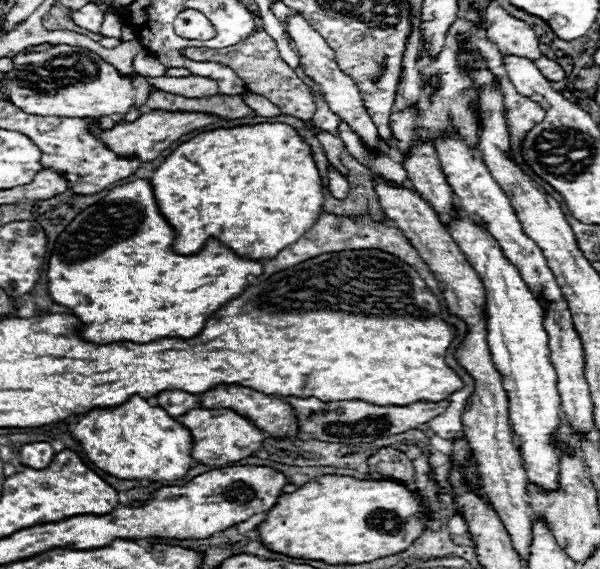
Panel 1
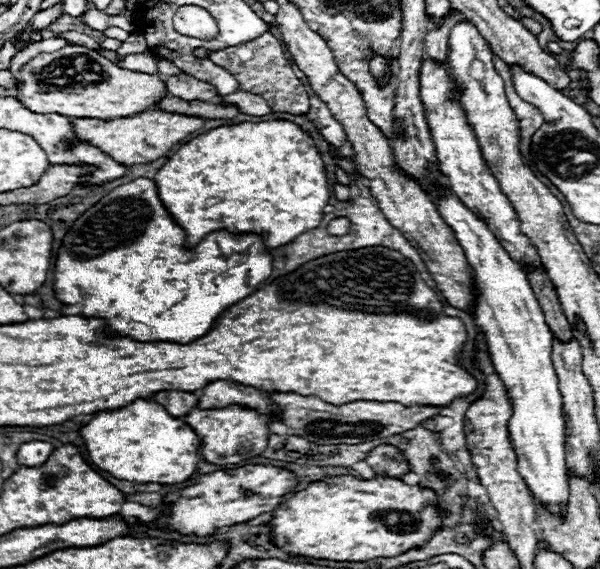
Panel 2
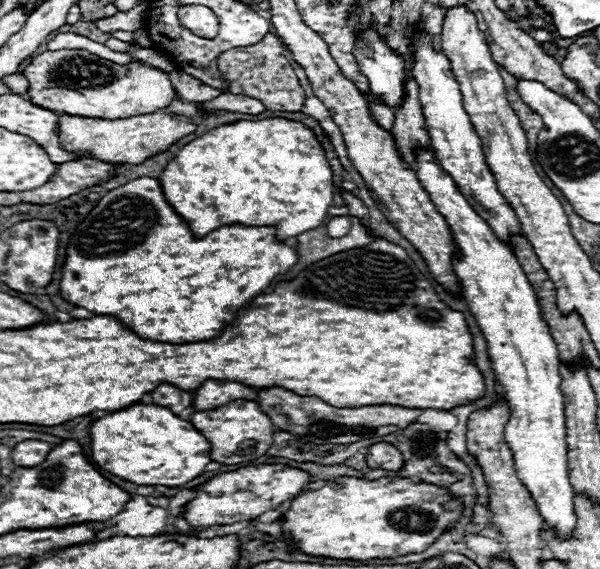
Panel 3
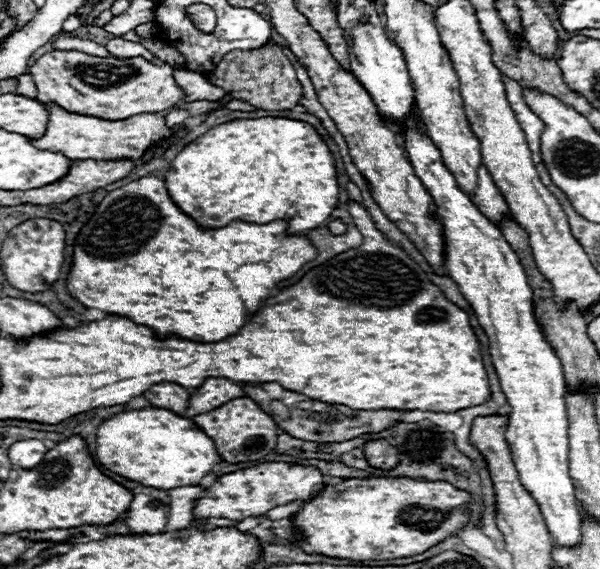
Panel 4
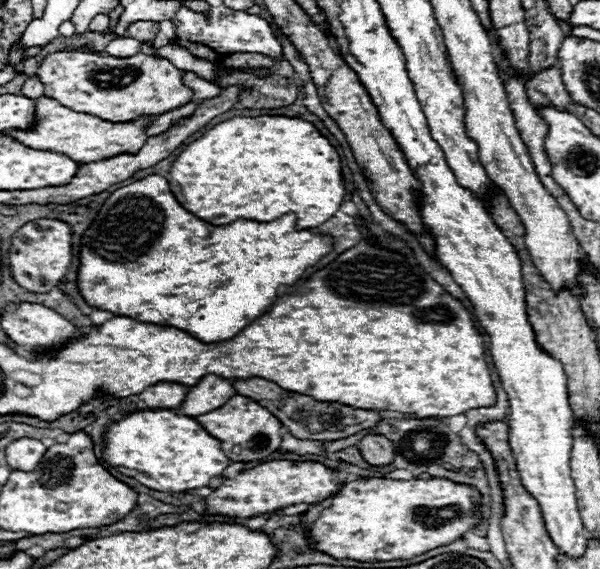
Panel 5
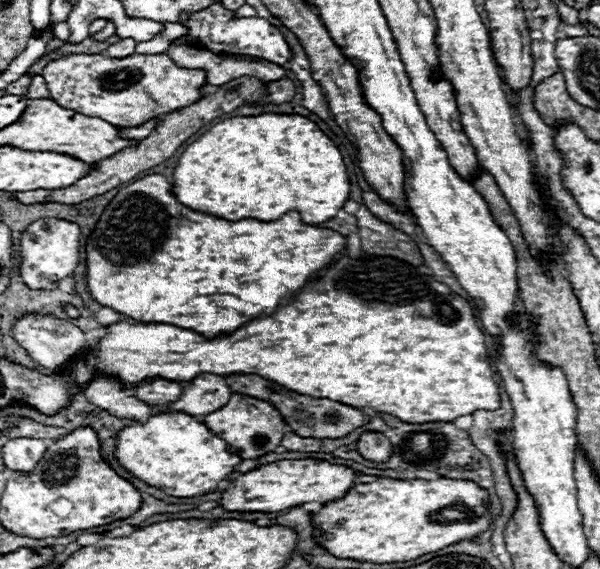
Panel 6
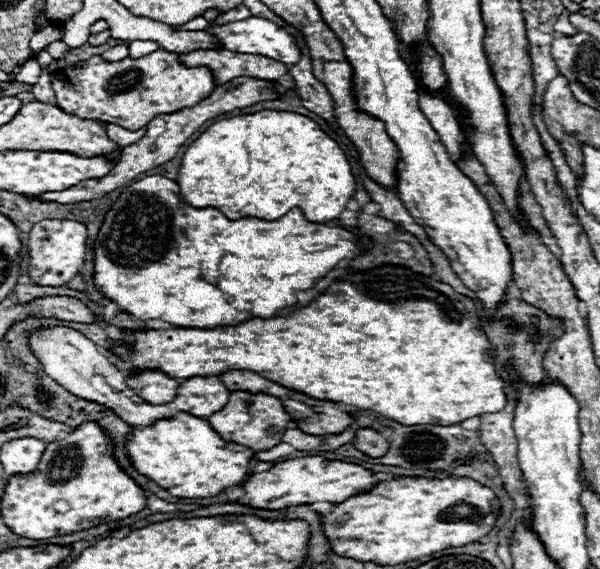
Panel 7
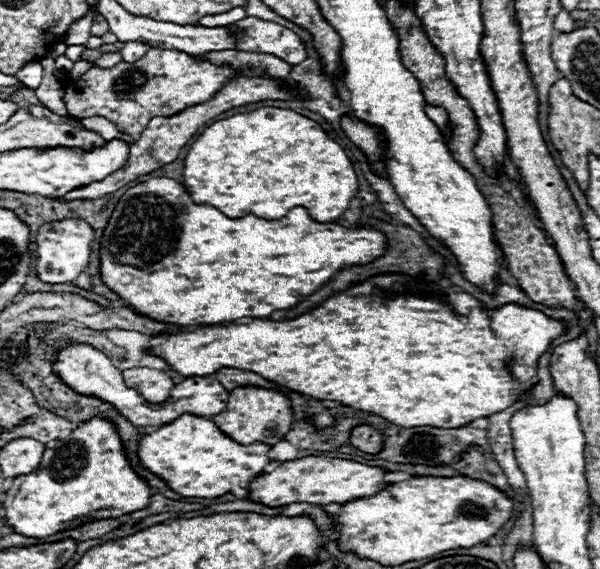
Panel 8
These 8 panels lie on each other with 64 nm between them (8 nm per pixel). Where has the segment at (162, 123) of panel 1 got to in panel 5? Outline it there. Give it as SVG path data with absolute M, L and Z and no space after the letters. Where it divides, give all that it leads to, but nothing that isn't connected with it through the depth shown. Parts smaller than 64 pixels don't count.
M42 96L42 98L34 100L34 104L36 104L34 126L26 128L26 130L12 128L12 132L4 132L4 134L12 136L14 140L22 142L28 148L60 152L60 154L66 154L66 156L70 156L72 160L78 160L78 162L96 162L96 160L112 158L112 156L126 154L126 152L130 152L130 154L138 152L148 138L144 134L144 126L150 120L154 120L154 118L138 118L136 122L128 122L128 124L112 124L112 122L106 122L106 120L98 120L98 116L72 112L52 98Z

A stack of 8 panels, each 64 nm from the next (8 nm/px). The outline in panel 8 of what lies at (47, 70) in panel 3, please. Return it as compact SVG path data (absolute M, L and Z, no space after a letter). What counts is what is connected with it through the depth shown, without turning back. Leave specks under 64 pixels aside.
M150 48L132 64L120 62L112 68L92 66L78 82L74 82L74 86L66 88L64 102L68 114L76 118L104 116L122 134L138 138L152 118L170 118L188 106L206 102L232 78L234 70L230 66L214 66L208 60L196 60L194 56L178 50Z

